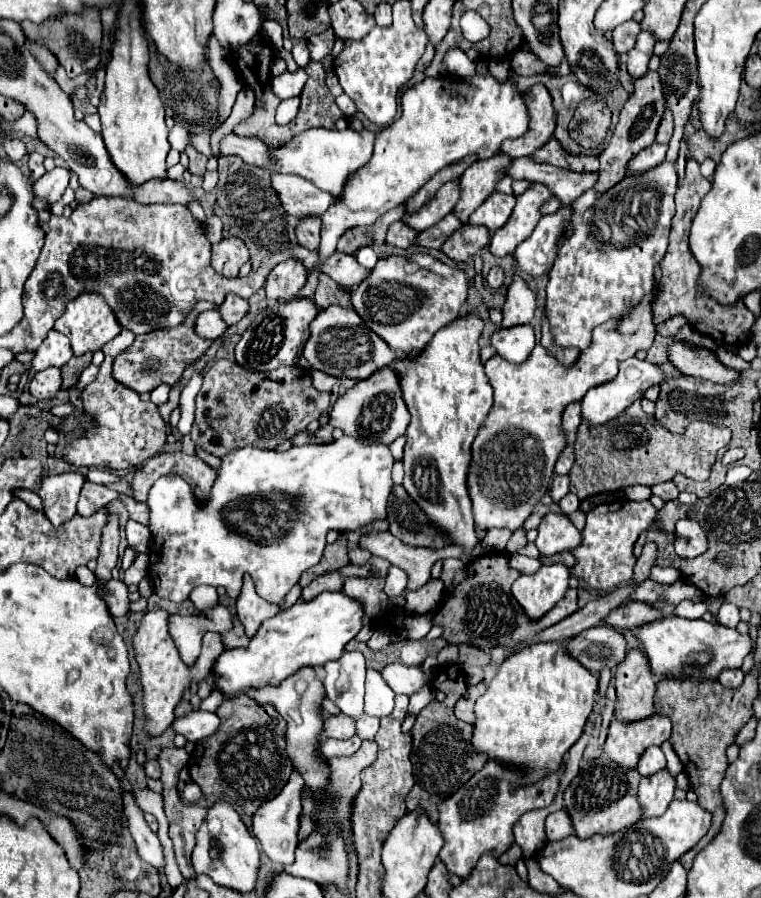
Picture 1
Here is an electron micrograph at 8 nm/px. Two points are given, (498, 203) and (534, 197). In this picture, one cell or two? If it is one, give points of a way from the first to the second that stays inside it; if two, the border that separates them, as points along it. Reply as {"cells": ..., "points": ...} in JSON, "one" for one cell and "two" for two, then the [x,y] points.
{"cells":"two","points":[[491,232],[505,226],[506,221],[508,221],[514,210],[516,197]]}

